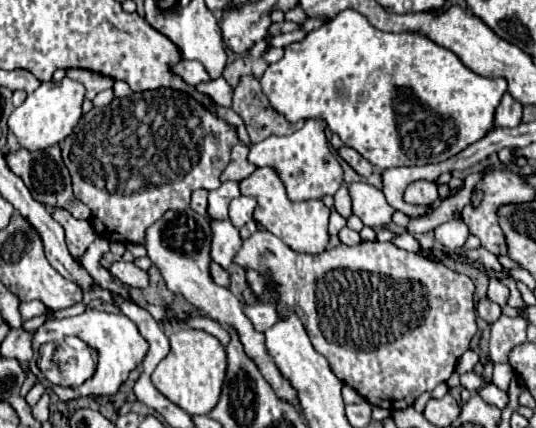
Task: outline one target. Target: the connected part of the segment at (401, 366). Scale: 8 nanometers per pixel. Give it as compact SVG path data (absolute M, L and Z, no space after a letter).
M255 232L253 236L249 236L247 240L243 240L243 246L241 250L237 252L235 256L235 264L243 266L243 268L255 268L259 272L263 270L269 270L275 278L275 282L279 284L279 292L281 292L281 300L283 304L287 304L291 310L295 310L299 314L299 318L303 320L305 328L307 328L307 334L311 338L311 344L313 348L323 354L335 376L351 386L353 390L357 390L371 406L379 406L379 408L387 408L387 410L403 410L407 406L411 406L423 392L431 392L437 384L449 380L449 376L453 374L459 358L463 356L463 352L469 350L469 342L471 338L475 336L477 332L477 324L475 324L475 304L473 304L473 294L475 294L475 286L471 282L471 278L467 278L465 274L459 274L459 272L453 272L449 268L445 268L443 264L439 262L431 262L419 254L411 254L411 252L403 252L401 248L395 248L395 244L391 242L361 242L357 246L345 246L345 244L339 244L331 250L323 250L319 254L301 254L301 252L295 252L291 250L289 246L285 246L277 236L273 236L271 232Z

